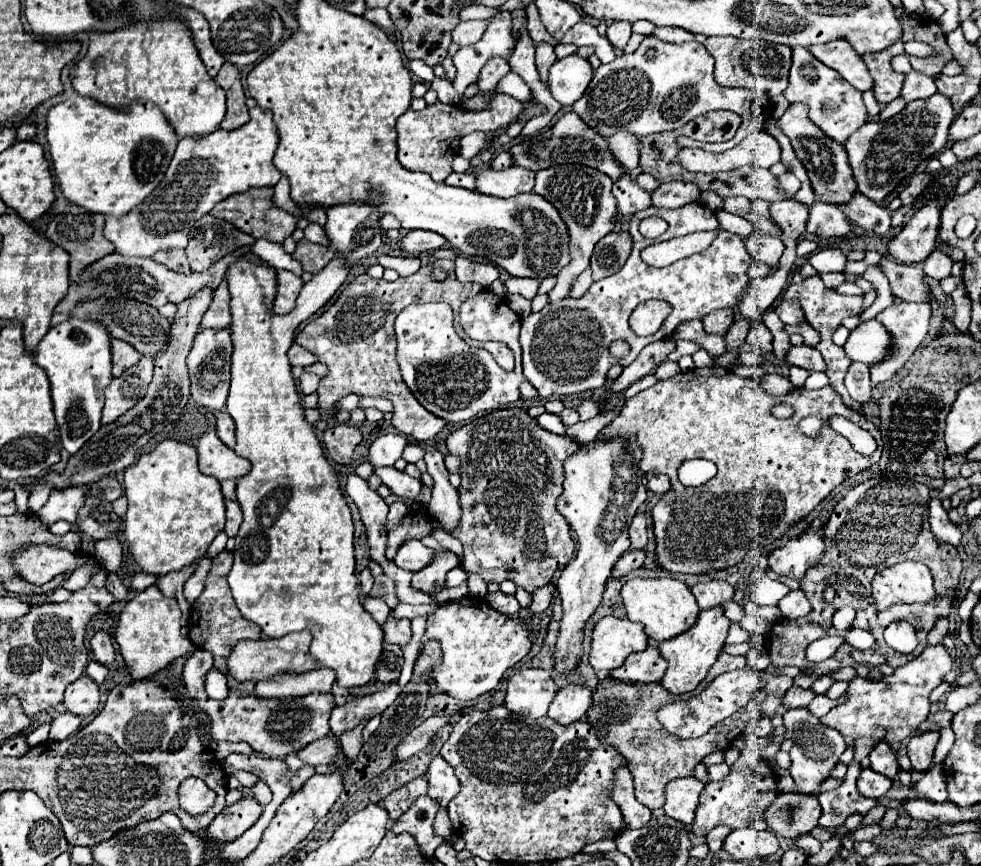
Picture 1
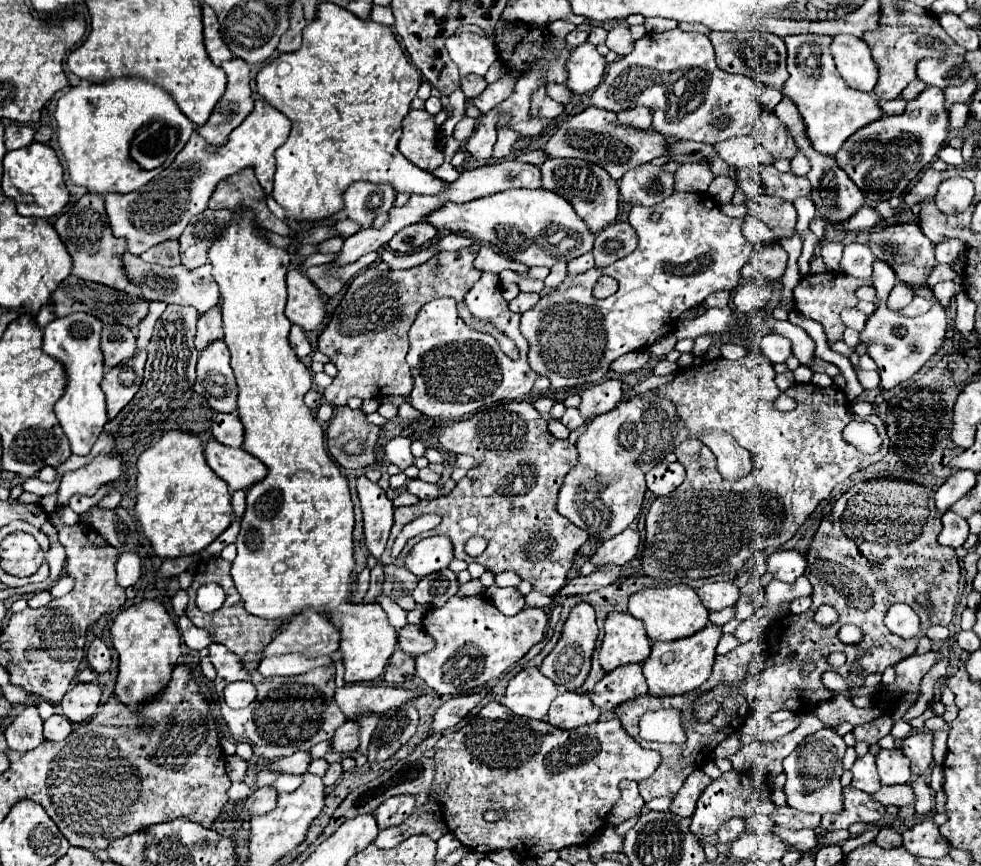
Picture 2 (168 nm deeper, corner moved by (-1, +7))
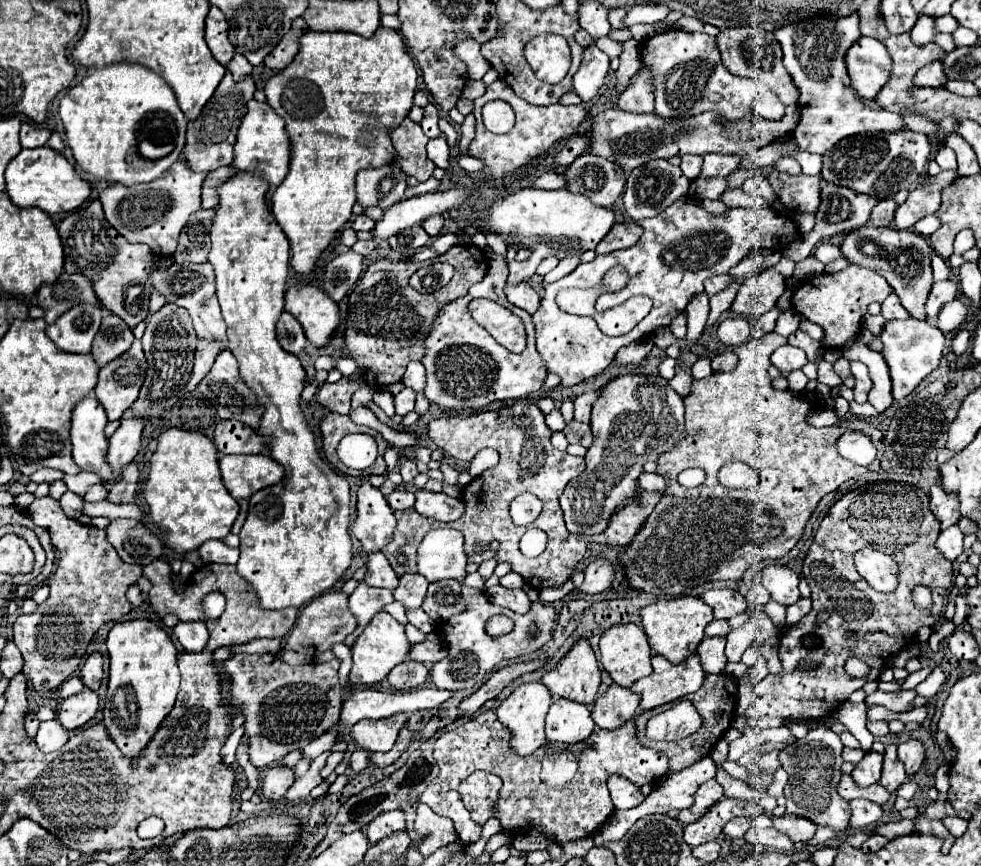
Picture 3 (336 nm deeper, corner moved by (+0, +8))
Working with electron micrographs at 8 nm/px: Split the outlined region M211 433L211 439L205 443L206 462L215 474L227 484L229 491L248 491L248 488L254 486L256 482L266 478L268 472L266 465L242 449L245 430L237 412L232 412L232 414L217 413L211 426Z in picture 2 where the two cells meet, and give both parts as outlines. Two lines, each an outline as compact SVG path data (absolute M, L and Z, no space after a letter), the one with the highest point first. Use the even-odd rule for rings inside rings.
M237 412L217 413L211 426L211 439L224 446L242 448L245 430Z
M214 439L205 443L205 458L231 492L248 491L267 476L268 468L258 458L242 448L224 446Z

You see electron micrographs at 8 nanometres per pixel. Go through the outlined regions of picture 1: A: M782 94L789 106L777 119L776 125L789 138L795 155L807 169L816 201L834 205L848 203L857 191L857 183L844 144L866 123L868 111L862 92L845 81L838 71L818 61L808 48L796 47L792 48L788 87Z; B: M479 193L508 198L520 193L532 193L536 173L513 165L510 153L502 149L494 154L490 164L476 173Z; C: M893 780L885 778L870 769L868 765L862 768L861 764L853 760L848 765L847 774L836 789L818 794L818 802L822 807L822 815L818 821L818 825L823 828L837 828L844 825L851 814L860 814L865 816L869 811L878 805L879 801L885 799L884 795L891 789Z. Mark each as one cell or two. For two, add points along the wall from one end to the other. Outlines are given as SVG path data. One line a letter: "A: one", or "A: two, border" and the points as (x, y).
A: two, border (789, 104), (792, 102), (802, 103), (807, 108), (808, 117), (829, 137), (843, 145)
B: two, border (512, 165), (499, 170), (493, 170), (486, 166)
C: two, border (862, 768), (857, 775), (856, 788), (863, 796), (874, 798), (878, 801)

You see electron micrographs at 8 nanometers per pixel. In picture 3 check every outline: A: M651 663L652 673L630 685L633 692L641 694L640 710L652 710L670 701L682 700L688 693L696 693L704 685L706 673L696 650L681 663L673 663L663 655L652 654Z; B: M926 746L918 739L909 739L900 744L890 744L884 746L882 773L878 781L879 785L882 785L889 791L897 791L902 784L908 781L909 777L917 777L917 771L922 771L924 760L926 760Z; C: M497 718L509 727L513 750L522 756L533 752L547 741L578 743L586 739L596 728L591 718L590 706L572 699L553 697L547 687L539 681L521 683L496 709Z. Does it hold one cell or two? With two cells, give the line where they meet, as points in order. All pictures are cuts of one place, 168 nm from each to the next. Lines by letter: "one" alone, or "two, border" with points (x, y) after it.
A: one
B: two, border (898, 744), (897, 758), (903, 764), (908, 777)
C: two, border (553, 697), (546, 712), (544, 725), (547, 740)

